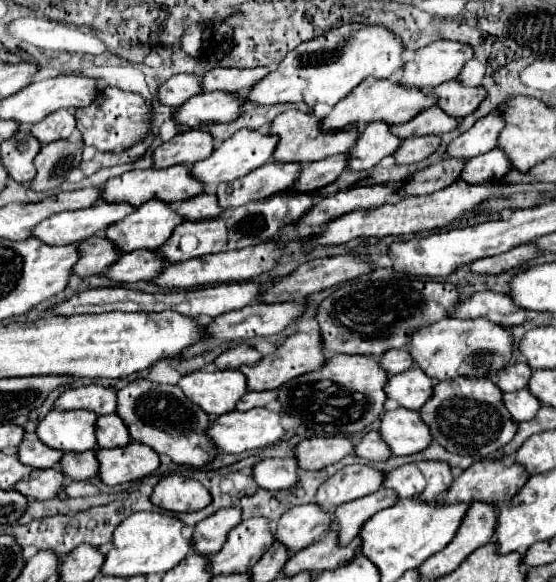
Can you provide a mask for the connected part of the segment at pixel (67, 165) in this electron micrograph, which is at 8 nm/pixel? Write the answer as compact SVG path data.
M58 140L42 146L34 158L36 176L26 184L34 192L56 190L70 174L72 168L78 168L82 158L82 142Z

